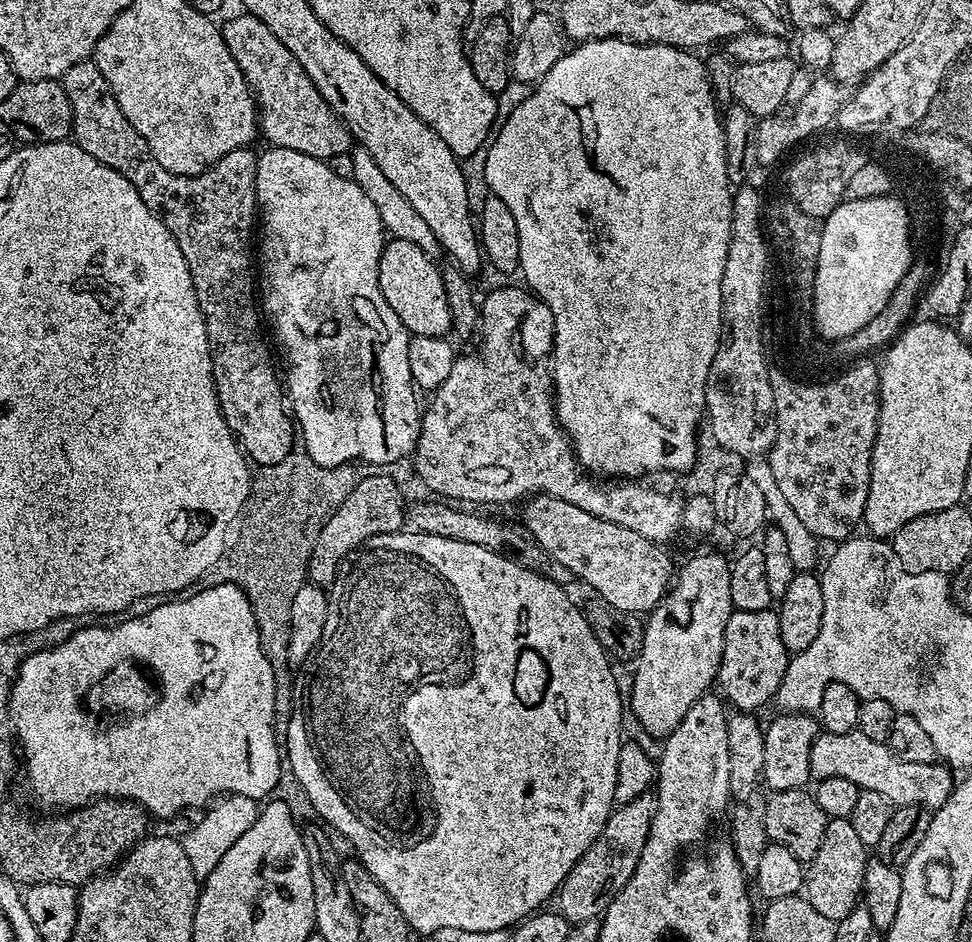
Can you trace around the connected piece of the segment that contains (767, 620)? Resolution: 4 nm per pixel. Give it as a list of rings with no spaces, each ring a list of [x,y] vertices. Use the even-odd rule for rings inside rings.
[[[772,608],[766,610],[733,610],[726,622],[718,688],[723,699],[733,709],[755,713],[764,703],[775,697],[788,669],[790,653],[782,642],[779,615]]]

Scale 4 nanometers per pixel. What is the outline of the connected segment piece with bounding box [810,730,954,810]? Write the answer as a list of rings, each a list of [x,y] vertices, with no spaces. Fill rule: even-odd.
[[[858,730],[846,734],[821,731],[810,750],[810,770],[816,780],[847,778],[863,791],[882,794],[894,806],[915,804],[935,810],[948,800],[954,787],[953,769],[943,762],[906,762],[892,753],[887,743],[879,744]]]

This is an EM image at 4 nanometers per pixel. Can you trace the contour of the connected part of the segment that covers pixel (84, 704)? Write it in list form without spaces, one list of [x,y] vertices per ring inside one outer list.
[[[222,584],[195,594],[192,598],[177,598],[172,604],[158,606],[150,613],[121,625],[77,627],[61,645],[24,657],[11,681],[6,712],[8,716],[12,715],[16,736],[24,747],[22,764],[23,767],[24,764],[28,767],[28,784],[32,787],[37,802],[52,808],[48,810],[82,808],[85,804],[92,803],[94,798],[119,798],[134,801],[153,817],[176,816],[183,808],[192,808],[195,804],[207,805],[221,794],[248,796],[260,802],[279,782],[282,752],[281,749],[280,752],[276,749],[276,673],[277,669],[272,667],[259,645],[258,626],[251,610],[251,602],[238,586]]]

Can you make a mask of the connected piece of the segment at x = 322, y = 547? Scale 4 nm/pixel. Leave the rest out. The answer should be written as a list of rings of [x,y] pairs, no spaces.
[[[385,478],[381,484],[362,483],[362,488],[358,488],[358,492],[352,496],[352,504],[342,506],[340,514],[318,532],[309,560],[309,583],[316,587],[331,587],[337,581],[338,566],[341,567],[344,559],[353,555],[365,541],[378,534],[401,531],[406,522],[405,504],[397,486],[390,478]]]

